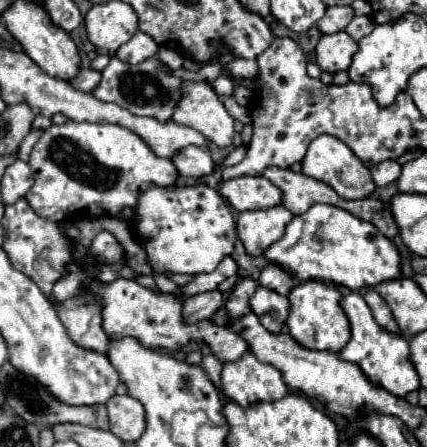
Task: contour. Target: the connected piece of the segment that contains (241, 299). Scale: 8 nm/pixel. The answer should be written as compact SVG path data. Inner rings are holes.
M244 278L236 284L230 298L226 300L226 312L230 318L240 318L240 316L252 312L250 310L250 298L252 298L256 286L258 286L258 282L252 278Z

